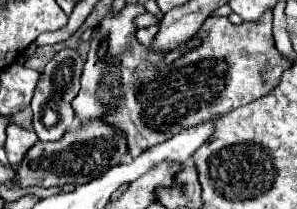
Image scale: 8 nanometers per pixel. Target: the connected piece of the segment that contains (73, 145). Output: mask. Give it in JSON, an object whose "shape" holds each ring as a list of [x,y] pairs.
{"shape":[[[89,121],[87,125],[73,125],[59,141],[53,143],[35,143],[17,169],[17,185],[29,187],[57,187],[57,185],[85,185],[107,173],[107,169],[121,163],[121,157],[127,153],[125,137],[113,127],[101,121]]]}

